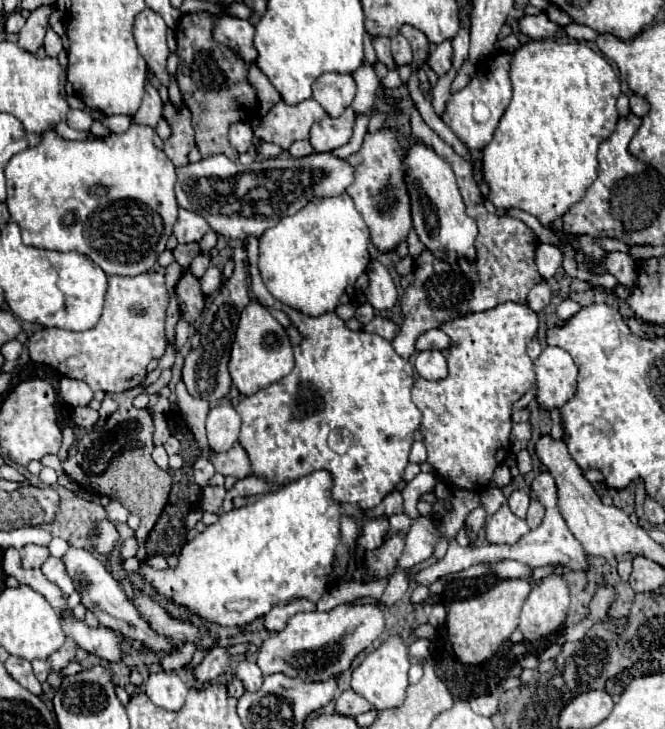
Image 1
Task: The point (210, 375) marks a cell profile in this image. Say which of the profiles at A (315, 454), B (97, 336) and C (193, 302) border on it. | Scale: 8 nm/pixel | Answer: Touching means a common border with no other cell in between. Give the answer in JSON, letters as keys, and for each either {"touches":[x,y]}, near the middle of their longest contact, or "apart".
{"A":{"touches":[247,256]},"B":"apart","C":{"touches":[202,311]}}

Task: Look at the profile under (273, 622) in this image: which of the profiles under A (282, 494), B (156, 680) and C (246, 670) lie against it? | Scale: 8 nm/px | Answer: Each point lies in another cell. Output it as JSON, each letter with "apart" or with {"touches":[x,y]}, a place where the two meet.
{"A":{"touches":[294,599]},"B":"apart","C":"apart"}

